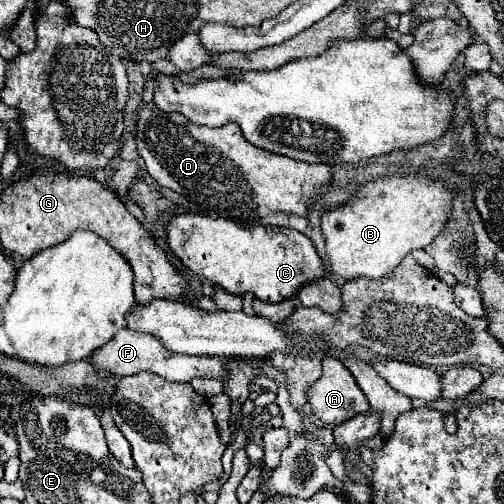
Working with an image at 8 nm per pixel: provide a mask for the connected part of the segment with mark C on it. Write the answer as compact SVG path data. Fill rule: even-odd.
M181 214L175 216L169 226L167 226L167 236L169 236L169 246L177 254L177 258L193 270L195 274L211 280L219 288L231 292L231 294L245 294L253 292L255 298L263 302L283 302L293 298L307 282L319 280L329 276L329 270L323 266L323 260L319 258L313 242L291 228L277 228L277 226L253 226L253 228L243 228L233 220L227 218L209 218L209 216L199 216L199 214Z

